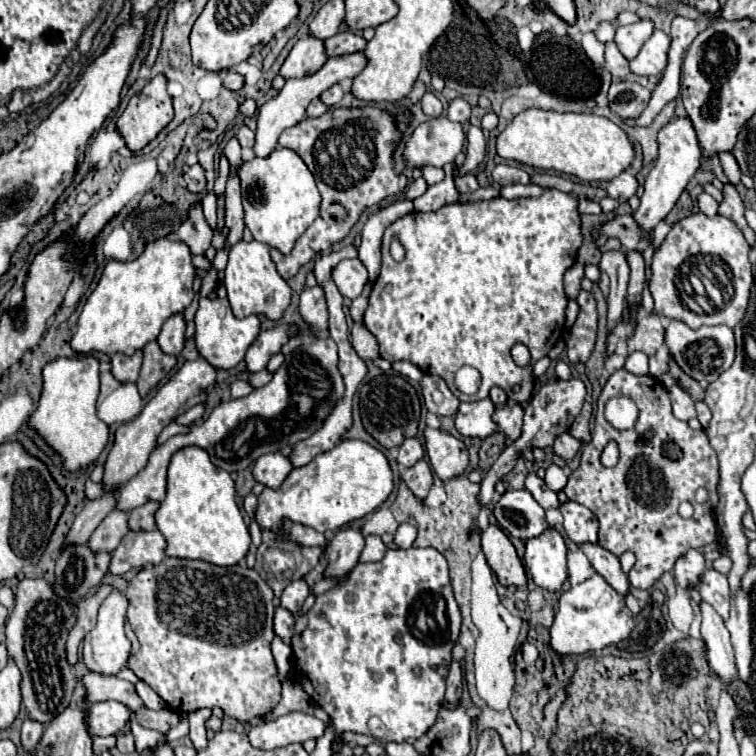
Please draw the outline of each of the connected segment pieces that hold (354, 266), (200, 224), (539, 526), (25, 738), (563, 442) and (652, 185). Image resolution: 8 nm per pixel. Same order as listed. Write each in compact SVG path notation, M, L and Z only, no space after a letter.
M359 258L353 260L341 260L333 270L333 280L339 288L339 292L347 298L357 298L367 284L367 268Z
M195 202L195 204L189 206L187 218L183 220L179 232L175 232L171 238L173 240L183 240L191 248L193 254L205 254L205 250L211 246L213 230L203 216L201 202Z
M507 490L495 504L493 514L503 530L521 540L541 536L549 528L545 510L535 502L529 490Z
M25 720L23 722L23 728L21 728L21 748L25 754L31 754L35 750L35 746L39 744L41 740L41 732L43 732L43 724L39 722L33 722L33 720Z
M563 432L561 436L557 436L557 440L553 444L553 450L555 450L557 456L565 458L567 462L571 462L571 458L577 454L579 446L581 446L581 442L577 438L573 438L569 432Z
M675 116L671 118L657 136L659 144L659 156L655 160L655 166L651 168L649 176L645 178L645 192L641 196L641 206L633 214L635 220L645 228L655 228L675 206L677 198L685 190L687 182L693 178L693 174L701 166L701 148L697 144L697 136L693 130L693 124L687 116Z

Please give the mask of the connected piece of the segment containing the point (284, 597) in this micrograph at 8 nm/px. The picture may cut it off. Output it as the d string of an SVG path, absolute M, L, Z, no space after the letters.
M295 580L295 582L291 582L283 590L283 594L281 594L281 606L295 614L303 606L307 596L309 596L309 586L303 580Z

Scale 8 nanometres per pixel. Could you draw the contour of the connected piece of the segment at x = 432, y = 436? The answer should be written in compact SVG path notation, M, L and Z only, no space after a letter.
M425 430L425 448L429 462L435 470L435 474L447 482L451 478L457 478L463 474L463 470L469 464L469 454L463 444L463 440L443 432L443 430Z

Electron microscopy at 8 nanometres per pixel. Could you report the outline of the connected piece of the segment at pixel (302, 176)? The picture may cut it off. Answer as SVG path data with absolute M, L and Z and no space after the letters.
M277 148L269 158L253 158L241 166L241 188L243 188L243 208L245 224L259 242L289 254L297 238L309 228L309 224L319 216L321 196L315 186L315 178L301 160L289 148Z

